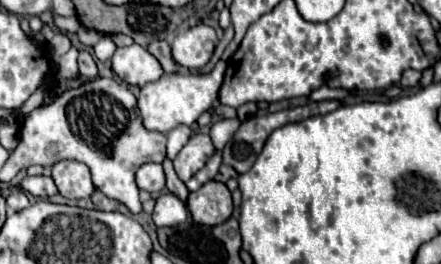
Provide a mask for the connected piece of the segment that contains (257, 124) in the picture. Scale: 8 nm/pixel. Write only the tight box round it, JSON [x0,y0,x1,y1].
[224,100,342,174]

